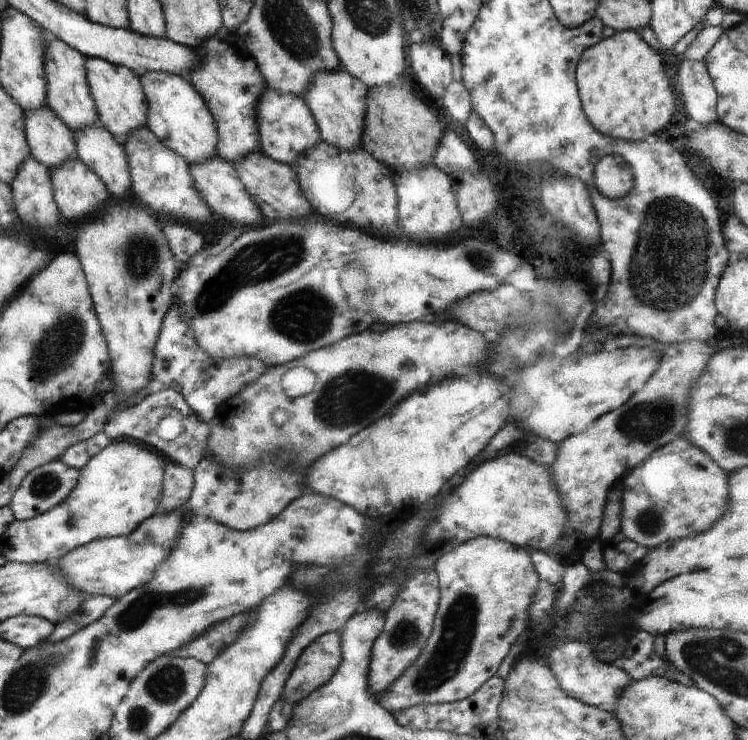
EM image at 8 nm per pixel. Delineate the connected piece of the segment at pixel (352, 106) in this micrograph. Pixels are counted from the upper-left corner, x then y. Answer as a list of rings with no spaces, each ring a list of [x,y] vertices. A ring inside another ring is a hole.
[[[342,66],[324,69],[313,78],[309,92],[303,94],[306,104],[320,127],[321,140],[342,148],[356,148],[362,138],[368,89],[358,77]]]

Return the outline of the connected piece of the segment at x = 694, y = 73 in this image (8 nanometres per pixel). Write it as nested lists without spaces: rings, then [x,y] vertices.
[[[684,59],[678,70],[682,98],[689,118],[708,124],[717,120],[717,92],[705,61]]]

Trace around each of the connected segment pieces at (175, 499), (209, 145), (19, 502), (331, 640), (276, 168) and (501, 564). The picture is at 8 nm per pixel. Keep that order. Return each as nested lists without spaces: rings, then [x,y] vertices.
[[[171,462],[166,466],[163,496],[157,512],[167,513],[184,507],[192,494],[194,484],[194,471],[187,469],[187,466]]]
[[[146,71],[141,74],[146,98],[150,98],[149,129],[165,146],[170,146],[191,166],[217,154],[217,121],[208,103],[197,89],[188,81],[187,76],[165,72]]]
[[[62,459],[52,461],[33,470],[24,479],[22,488],[15,494],[10,507],[16,518],[21,521],[27,521],[28,519],[48,513],[49,510],[60,506],[69,499],[71,493],[76,490],[81,478],[82,471],[80,469],[68,466]]]
[[[343,630],[318,637],[304,650],[282,689],[280,700],[291,705],[304,701],[313,690],[320,689],[334,676],[342,660]]]
[[[255,150],[236,164],[236,169],[245,189],[249,191],[253,201],[257,203],[261,213],[268,220],[288,220],[290,218],[298,221],[298,218],[304,218],[310,212],[312,204],[308,204],[309,199],[301,190],[300,180],[293,166],[278,162],[262,150]]]
[[[482,535],[461,542],[456,548],[442,554],[435,562],[434,570],[440,580],[440,608],[437,609],[433,632],[421,656],[406,667],[404,674],[387,689],[383,698],[377,700],[392,714],[419,704],[461,701],[476,693],[496,674],[500,662],[528,626],[528,606],[534,601],[540,584],[525,547]]]

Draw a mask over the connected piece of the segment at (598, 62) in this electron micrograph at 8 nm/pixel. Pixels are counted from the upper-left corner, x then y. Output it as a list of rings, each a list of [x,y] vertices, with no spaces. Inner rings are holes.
[[[616,31],[613,36],[584,50],[576,68],[576,82],[586,118],[590,118],[590,122],[594,122],[602,134],[610,134],[612,138],[628,142],[644,141],[646,136],[662,130],[674,116],[676,98],[662,70],[662,60],[636,32]]]

